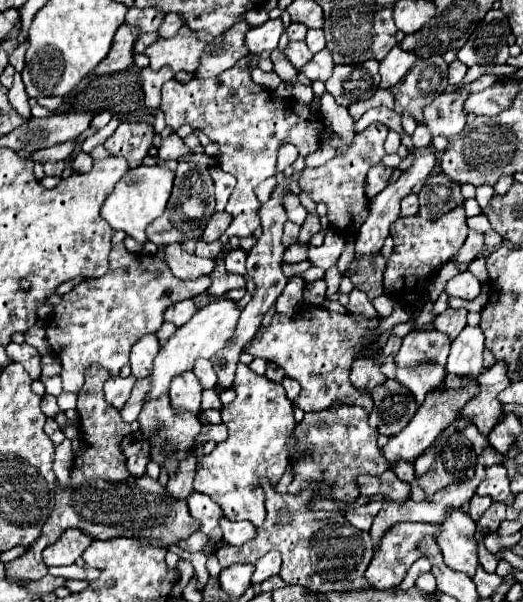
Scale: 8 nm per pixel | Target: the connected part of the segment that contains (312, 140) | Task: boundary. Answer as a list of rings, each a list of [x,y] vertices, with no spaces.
[[[243,57],[241,61],[237,61],[235,67],[223,71],[221,75],[213,77],[213,79],[191,79],[189,83],[179,83],[175,79],[167,81],[163,87],[163,97],[161,97],[161,107],[159,111],[165,115],[165,123],[171,131],[177,131],[181,125],[191,125],[193,129],[205,129],[205,135],[219,145],[219,155],[217,155],[217,163],[225,173],[231,173],[237,177],[237,185],[235,191],[229,197],[229,203],[225,207],[225,211],[233,217],[231,227],[227,227],[225,235],[221,235],[221,243],[227,245],[227,241],[237,235],[237,237],[251,237],[253,231],[261,225],[259,221],[259,207],[261,203],[255,197],[255,187],[275,175],[275,163],[277,163],[277,151],[283,143],[293,143],[297,145],[299,155],[306,157],[319,149],[319,134],[323,131],[323,121],[319,117],[319,99],[313,97],[313,101],[307,103],[299,103],[293,97],[277,97],[275,93],[271,93],[269,89],[259,87],[257,83],[253,83],[251,79],[251,71],[249,71],[249,57]]]

